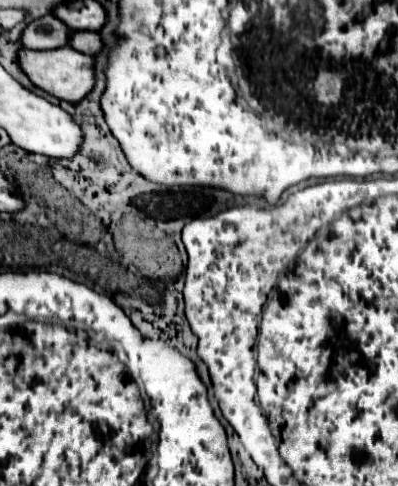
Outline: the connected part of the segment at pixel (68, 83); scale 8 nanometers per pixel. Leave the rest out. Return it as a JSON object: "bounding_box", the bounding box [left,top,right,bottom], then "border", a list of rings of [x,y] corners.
{"bounding_box":[19,47,95,103],"border":[[[61,47],[51,51],[23,49],[19,51],[19,61],[23,71],[31,77],[31,81],[39,89],[55,95],[57,99],[79,103],[79,99],[85,99],[95,87],[95,59],[91,55],[83,55],[81,51],[75,51],[73,47]]]}

